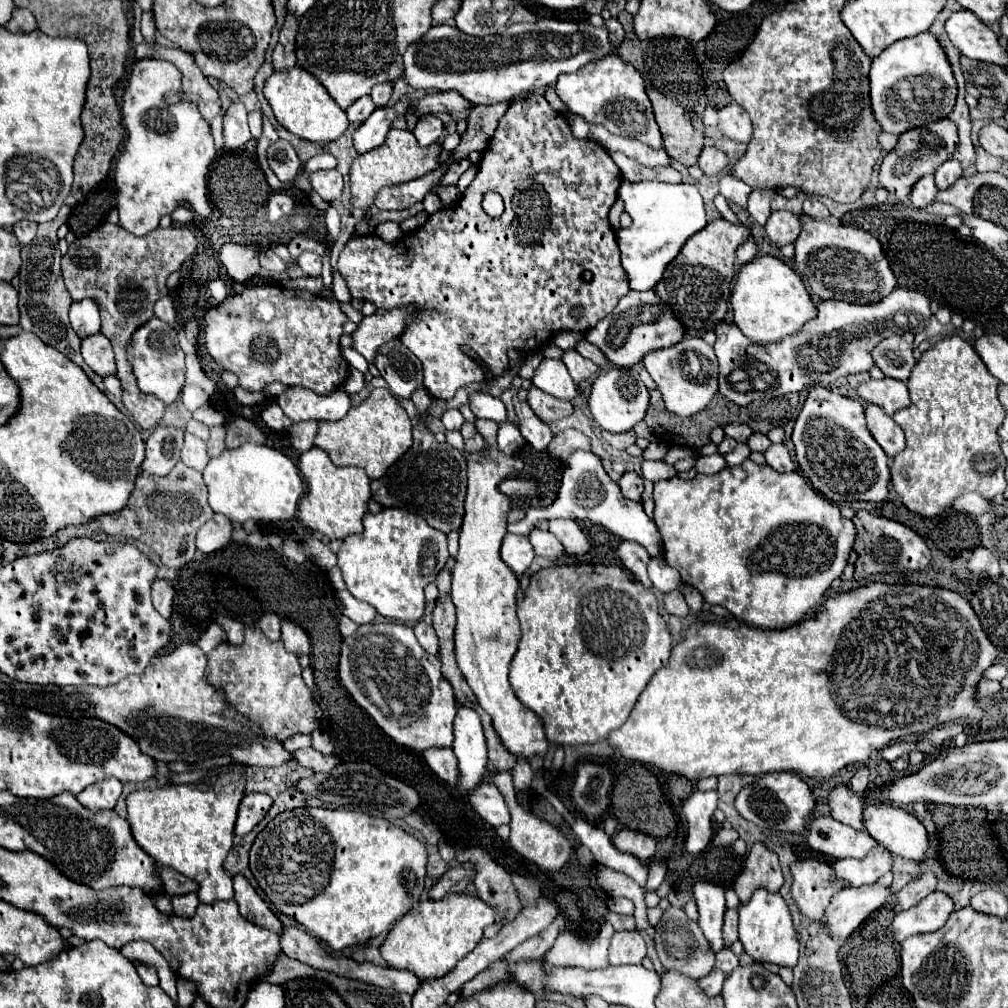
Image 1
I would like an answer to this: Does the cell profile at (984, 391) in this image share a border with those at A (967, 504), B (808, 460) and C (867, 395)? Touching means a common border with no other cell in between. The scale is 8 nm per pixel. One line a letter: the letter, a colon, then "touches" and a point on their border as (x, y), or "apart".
A: touches (970, 492)
B: touches (889, 474)
C: touches (909, 398)

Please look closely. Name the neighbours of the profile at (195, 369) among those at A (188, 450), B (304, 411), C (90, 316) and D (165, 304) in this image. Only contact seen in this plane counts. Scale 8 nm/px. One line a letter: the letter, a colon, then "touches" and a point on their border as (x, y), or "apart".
A: apart
B: apart
C: apart
D: apart

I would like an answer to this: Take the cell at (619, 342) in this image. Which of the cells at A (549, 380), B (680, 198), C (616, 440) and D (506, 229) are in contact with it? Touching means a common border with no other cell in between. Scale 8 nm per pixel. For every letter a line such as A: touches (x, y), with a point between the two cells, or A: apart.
A: apart
B: touches (641, 290)
C: apart
D: touches (609, 313)

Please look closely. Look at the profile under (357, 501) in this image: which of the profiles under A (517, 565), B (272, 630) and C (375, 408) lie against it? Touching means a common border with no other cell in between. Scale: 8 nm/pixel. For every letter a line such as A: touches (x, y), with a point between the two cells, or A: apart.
A: apart
B: apart
C: touches (339, 465)

